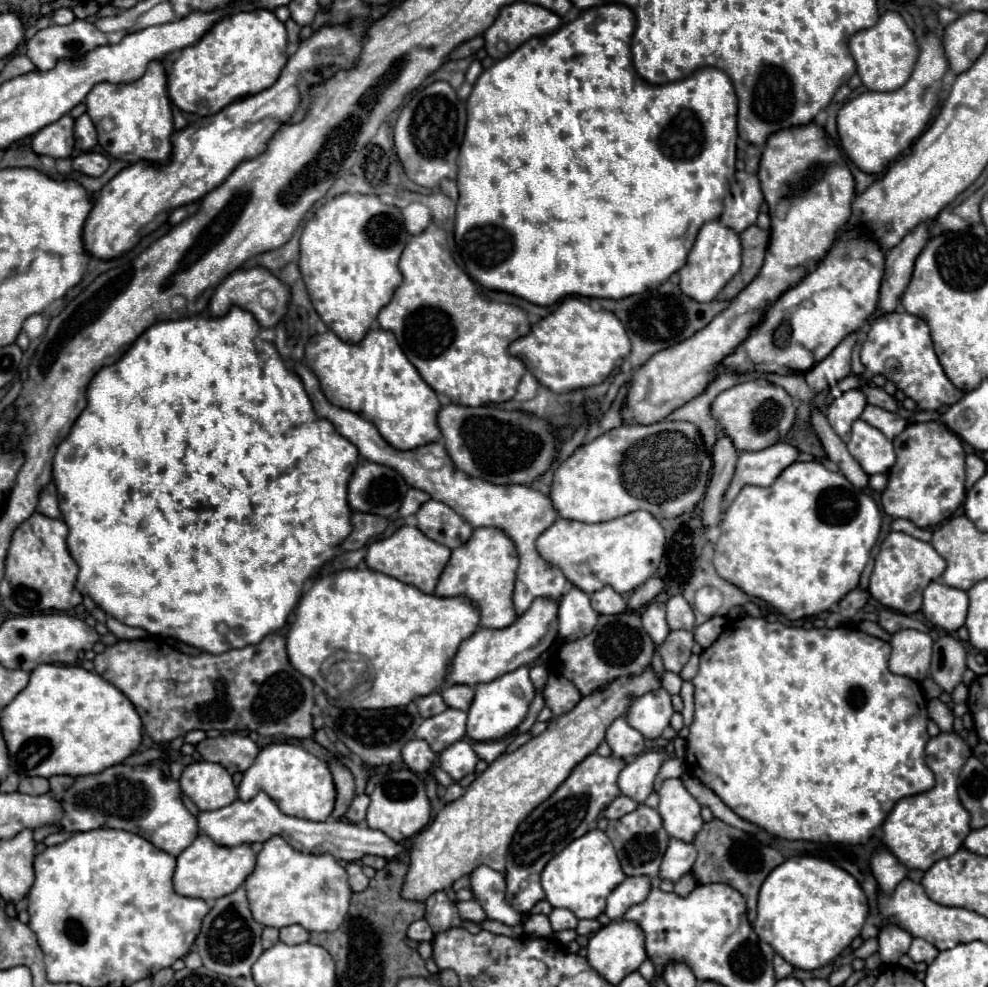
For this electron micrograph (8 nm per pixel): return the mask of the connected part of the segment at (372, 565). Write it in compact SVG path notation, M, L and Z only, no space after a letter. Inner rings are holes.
M400 527L398 531L394 531L390 537L386 539L378 539L368 547L366 553L366 567L384 575L390 575L402 583L414 585L424 593L434 593L436 583L440 579L440 573L446 565L446 561L450 559L450 549L434 543L432 539L426 539L426 535L422 535L416 527Z

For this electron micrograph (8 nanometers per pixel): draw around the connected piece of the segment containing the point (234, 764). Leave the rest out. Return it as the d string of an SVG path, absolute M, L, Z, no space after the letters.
M236 733L220 735L216 739L204 739L196 745L196 749L206 761L218 763L230 773L244 773L254 763L260 751L250 737Z

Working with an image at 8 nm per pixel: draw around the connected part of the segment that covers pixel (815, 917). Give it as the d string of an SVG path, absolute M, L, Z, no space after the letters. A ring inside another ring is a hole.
M798 855L778 865L762 883L754 931L788 963L812 971L838 957L860 935L866 917L866 895L850 873L824 859Z

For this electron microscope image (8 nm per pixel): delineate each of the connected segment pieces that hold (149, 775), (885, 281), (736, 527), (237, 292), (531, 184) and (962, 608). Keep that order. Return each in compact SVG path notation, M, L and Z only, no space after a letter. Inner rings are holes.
M114 765L96 775L82 775L64 791L62 817L54 823L62 831L82 833L100 827L124 829L148 839L158 849L178 857L200 833L196 816L182 803L180 783L152 765Z
M928 225L916 227L910 235L906 235L894 249L886 253L886 275L882 277L880 287L880 313L894 311L910 275L914 271L914 259L922 251L928 241Z
M796 461L786 467L770 487L742 487L724 513L720 531L722 535L714 553L718 575L744 593L764 599L794 621L828 611L830 605L858 587L860 573L880 533L880 509L866 491L856 489L842 473L832 473L822 463Z
M254 267L254 269L237 269L234 273L230 273L214 291L208 311L212 317L222 317L230 311L230 307L240 307L250 311L256 321L260 323L260 327L274 327L286 313L286 305L288 305L288 287L282 285L270 271L262 269L262 267ZM262 297L268 297L268 303L262 301Z
M598 5L586 9L580 13L578 19L564 23L560 29L548 35L528 39L516 51L512 51L504 59L496 61L490 69L486 69L474 83L466 107L468 125L458 155L456 184L459 196L454 221L454 239L460 249L468 275L482 287L506 291L536 305L552 305L570 295L606 297L606 299L624 299L630 295L638 295L658 287L672 273L684 267L686 257L702 225L706 221L720 217L729 182L736 172L737 161L738 105L732 81L724 71L716 67L702 67L692 75L688 75L686 79L664 85L652 85L648 81L642 81L632 67L632 55L630 55L630 41L634 27L636 27L634 13L626 5ZM708 205L712 207L710 211L704 209ZM680 223L686 223L684 231L676 231Z
M932 581L924 589L922 613L932 625L936 625L948 633L954 633L964 625L966 611L968 611L968 593L966 591L948 587L938 581Z

